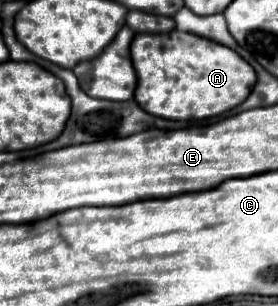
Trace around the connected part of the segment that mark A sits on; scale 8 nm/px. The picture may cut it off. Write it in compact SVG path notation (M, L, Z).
M177 29L161 35L135 35L131 41L131 59L137 73L135 101L147 113L173 121L223 115L249 97L257 79L253 67L233 49Z

